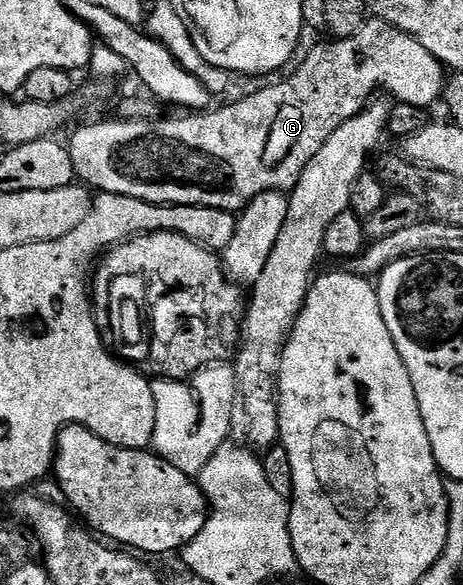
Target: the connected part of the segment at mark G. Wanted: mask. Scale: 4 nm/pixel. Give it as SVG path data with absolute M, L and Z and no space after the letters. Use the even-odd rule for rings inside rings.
M375 17L369 18L368 22L362 25L362 29L358 29L358 33L354 33L354 37L333 38L328 42L332 43L318 44L300 64L297 62L295 64L295 67L297 66L296 72L289 79L284 79L281 83L272 83L269 87L264 87L261 91L256 91L253 95L238 100L237 103L228 103L225 107L218 108L216 112L208 109L203 113L188 113L185 114L185 119L157 117L153 120L126 119L121 121L119 118L113 117L109 123L92 123L89 127L78 128L73 133L72 140L67 140L66 143L70 153L70 161L74 161L76 179L96 193L125 195L126 197L141 199L147 203L167 203L169 207L190 205L191 207L213 207L214 209L239 213L247 207L250 201L254 201L254 197L258 197L262 193L267 191L291 192L292 188L296 186L296 182L300 180L300 175L306 169L306 165L310 165L314 153L318 153L318 149L322 149L322 145L326 145L326 141L330 141L334 129L338 129L346 121L353 119L359 111L363 111L368 106L370 100L377 94L376 87L389 91L389 93L384 93L391 96L393 100L425 109L431 108L431 103L443 96L446 86L446 71L440 62L436 60L434 53L430 53L430 49L424 48L423 45L418 45L418 41L414 41L414 37L410 37L410 33L406 33L386 21Z

